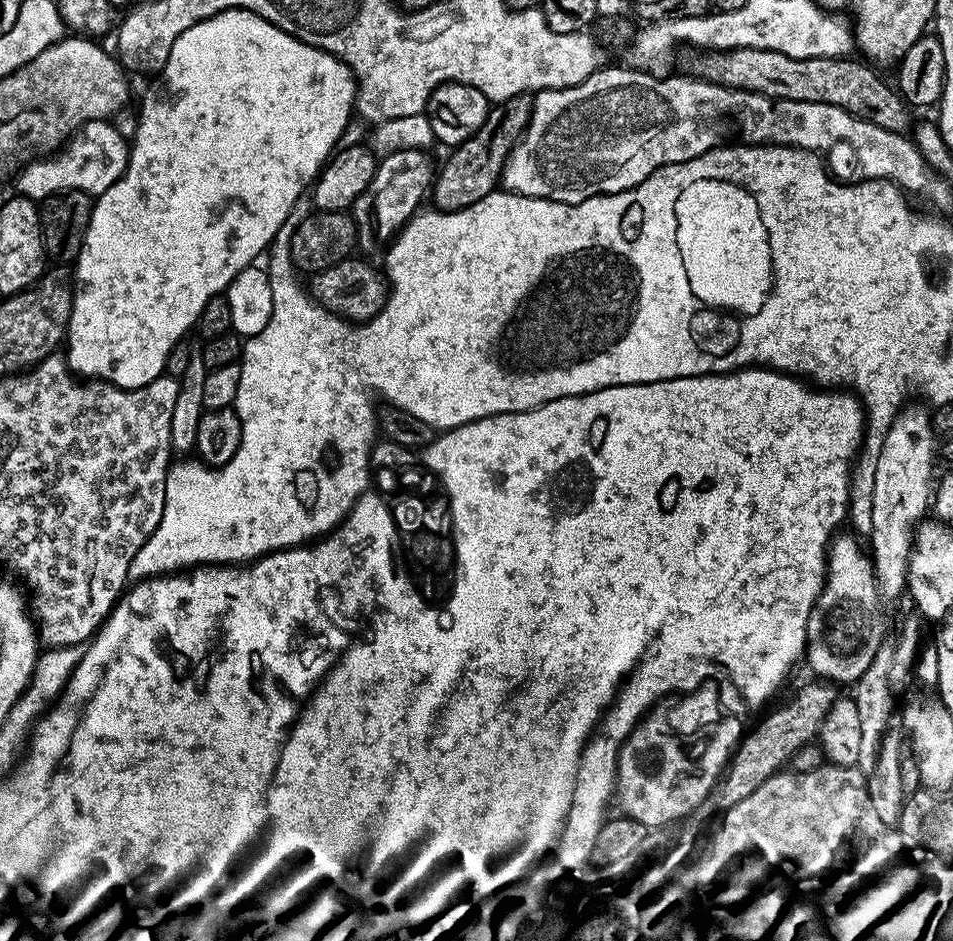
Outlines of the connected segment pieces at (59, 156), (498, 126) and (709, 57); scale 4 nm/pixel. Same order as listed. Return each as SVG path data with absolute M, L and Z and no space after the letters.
M91 120L76 131L59 150L53 151L45 160L32 160L20 172L15 191L43 202L53 192L87 192L95 198L101 196L122 174L128 165L129 141L119 132L115 123L108 120Z
M525 94L506 98L493 103L488 109L486 122L478 126L478 130L466 142L455 145L444 165L439 165L438 175L434 180L434 187L430 196L435 207L442 212L457 212L463 208L474 206L482 198L486 198L491 192L497 191L504 175L506 158L513 146L520 141L524 131L528 129L528 123L532 117L531 95Z
M735 48L729 52L701 51L692 60L691 75L715 84L741 88L768 96L771 100L794 102L822 102L838 106L860 120L874 122L882 130L907 133L913 113L903 96L891 83L879 76L877 69L863 59L845 58L790 58L774 50Z

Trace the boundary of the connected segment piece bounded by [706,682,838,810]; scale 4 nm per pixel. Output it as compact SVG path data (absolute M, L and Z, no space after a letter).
M816 682L820 684L804 684L800 693L789 704L776 708L756 729L749 731L741 739L740 745L716 785L712 787L706 801L707 807L727 810L734 807L742 798L747 798L762 786L771 776L776 775L789 763L796 751L813 743L820 735L820 727L827 717L827 712L838 699L838 688L832 682Z

